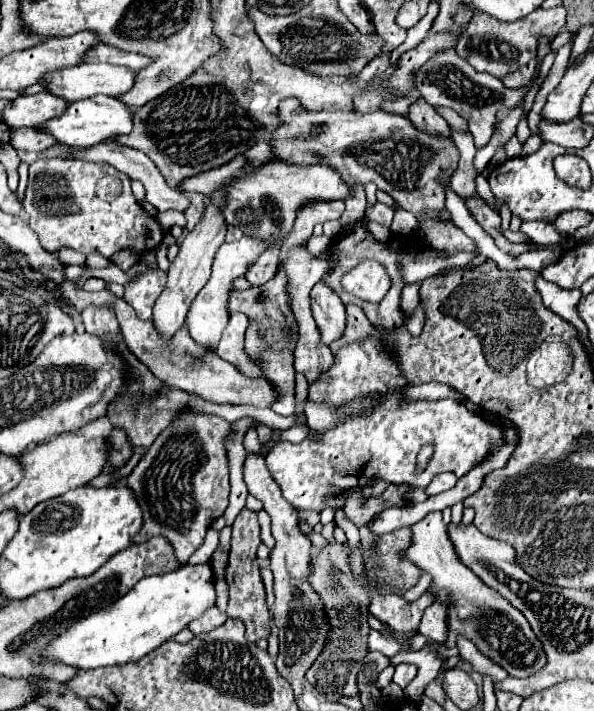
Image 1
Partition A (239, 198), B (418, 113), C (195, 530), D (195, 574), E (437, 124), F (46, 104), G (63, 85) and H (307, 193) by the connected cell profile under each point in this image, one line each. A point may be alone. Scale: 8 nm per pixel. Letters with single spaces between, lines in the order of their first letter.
A H
B E
C
D
F
G

